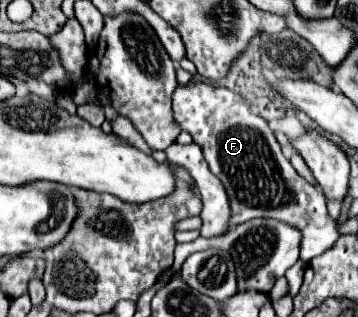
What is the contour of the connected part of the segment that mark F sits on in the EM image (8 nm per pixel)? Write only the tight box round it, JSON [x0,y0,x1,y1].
[173,79,339,263]

